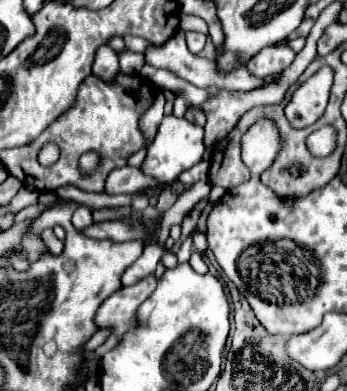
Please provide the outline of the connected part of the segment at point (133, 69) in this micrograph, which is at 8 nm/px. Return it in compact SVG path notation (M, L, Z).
M125 51L125 53L119 55L119 63L121 63L121 73L123 75L139 75L143 65L145 65L145 59L139 53Z

